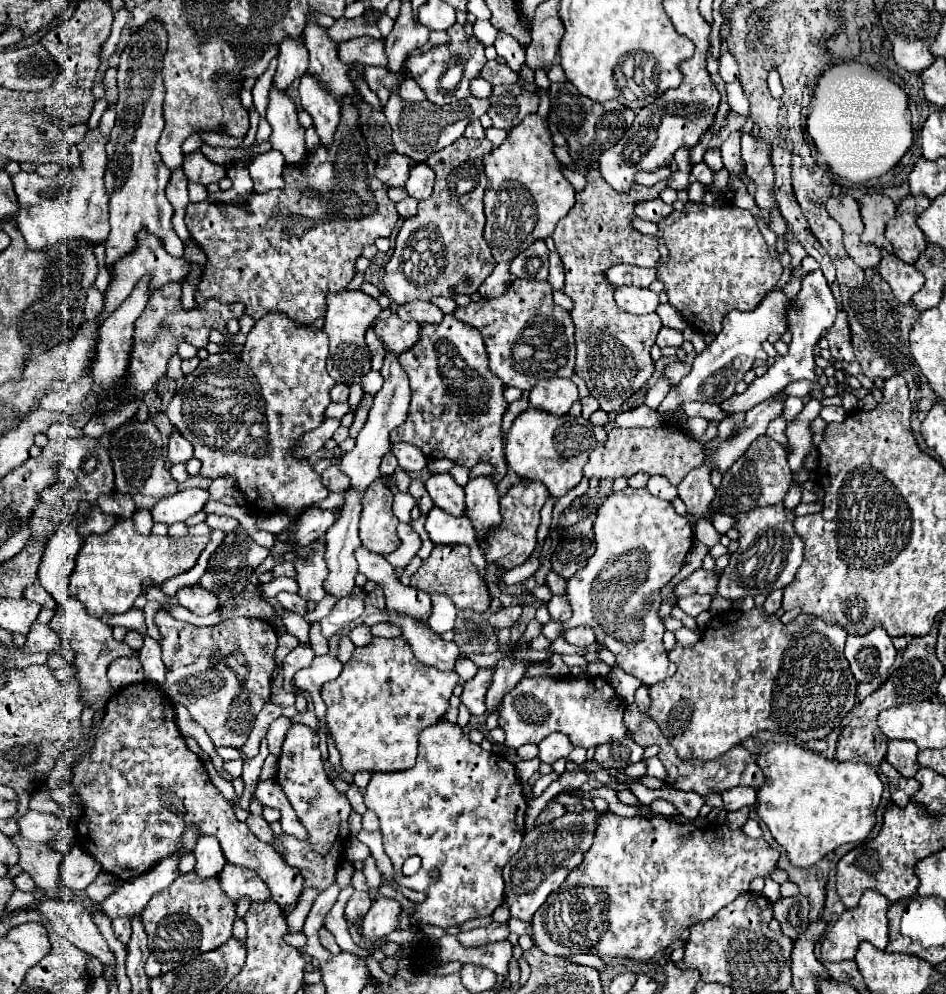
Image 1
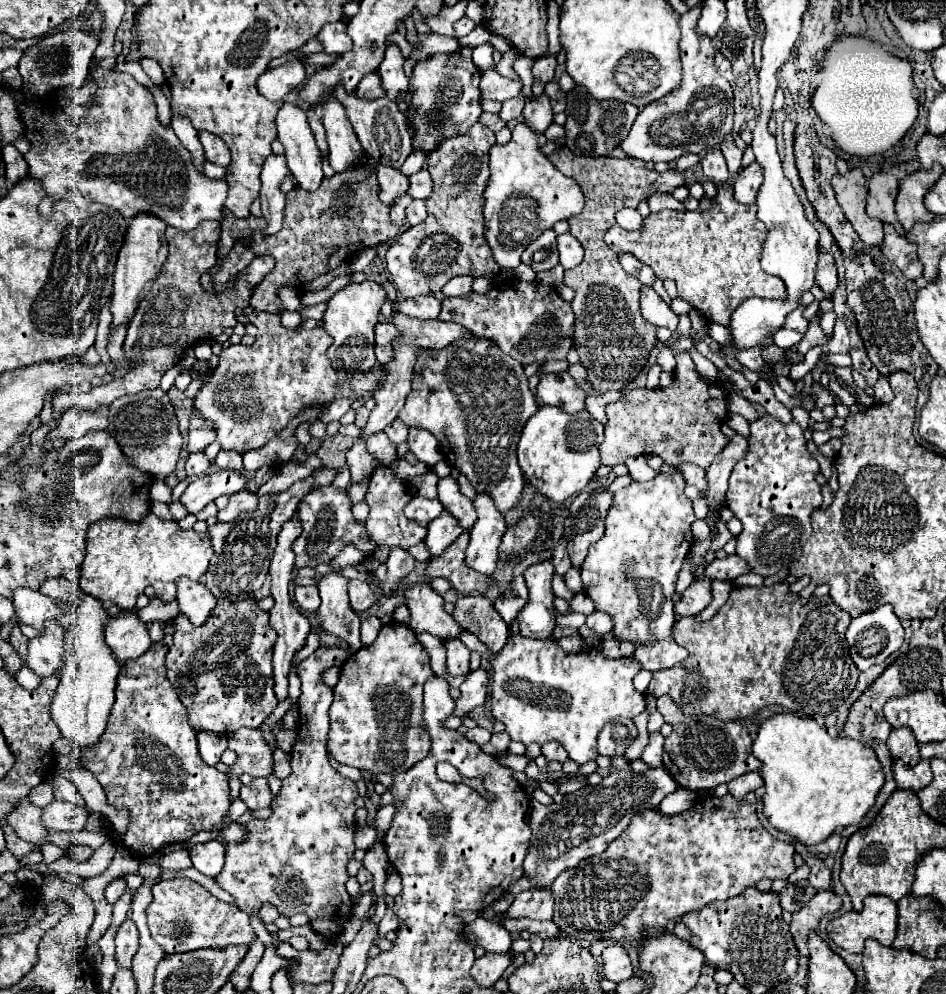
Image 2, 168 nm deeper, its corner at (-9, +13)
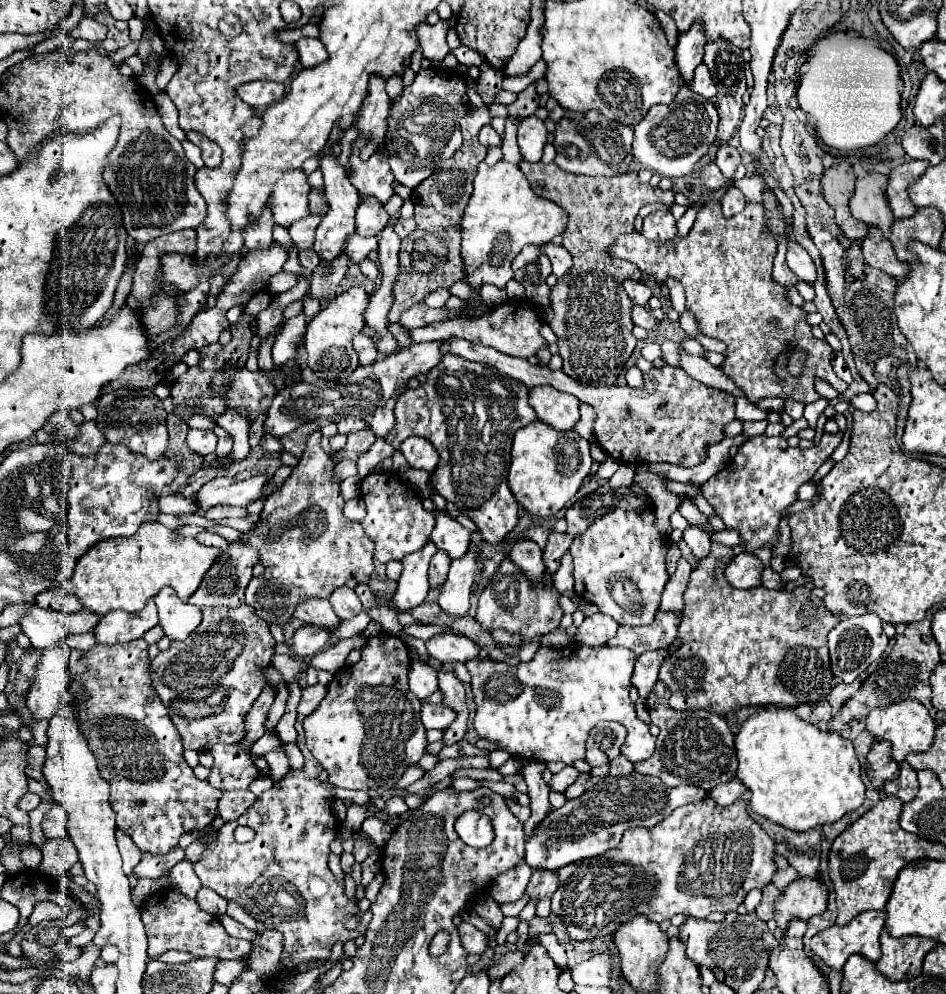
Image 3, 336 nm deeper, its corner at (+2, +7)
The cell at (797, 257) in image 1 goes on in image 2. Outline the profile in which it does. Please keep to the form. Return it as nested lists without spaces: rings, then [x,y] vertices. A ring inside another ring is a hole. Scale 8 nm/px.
[[[756,162],[746,166],[734,182],[734,198],[740,204],[754,204],[756,196],[758,196],[758,190],[760,190],[760,184],[762,184],[762,178],[764,176],[762,176],[760,166]]]

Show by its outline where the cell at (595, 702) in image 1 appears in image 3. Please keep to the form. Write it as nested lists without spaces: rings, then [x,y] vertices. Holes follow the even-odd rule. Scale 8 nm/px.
[[[571,644],[565,648],[545,648],[541,646],[535,652],[535,658],[529,662],[507,664],[473,658],[465,666],[469,668],[473,680],[473,700],[477,704],[473,726],[483,740],[495,742],[497,748],[509,752],[511,756],[523,756],[527,760],[561,760],[573,764],[579,758],[585,758],[585,740],[589,730],[600,721],[621,722],[627,728],[627,737],[621,747],[621,754],[633,764],[647,760],[656,747],[656,737],[649,734],[649,726],[637,720],[635,704],[629,698],[631,674],[635,666],[635,654],[627,648],[599,646],[589,648],[581,644]]]

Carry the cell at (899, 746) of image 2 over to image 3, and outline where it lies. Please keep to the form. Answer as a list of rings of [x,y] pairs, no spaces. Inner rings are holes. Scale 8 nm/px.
[[[875,740],[869,754],[867,754],[867,776],[871,778],[875,788],[881,788],[885,780],[897,778],[899,762],[893,760],[893,752],[889,742]]]

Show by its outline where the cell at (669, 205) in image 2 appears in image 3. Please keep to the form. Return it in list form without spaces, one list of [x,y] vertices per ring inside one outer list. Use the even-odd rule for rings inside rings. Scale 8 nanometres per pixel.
[[[659,210],[643,218],[641,234],[649,240],[673,240],[677,236],[677,220],[669,210]]]

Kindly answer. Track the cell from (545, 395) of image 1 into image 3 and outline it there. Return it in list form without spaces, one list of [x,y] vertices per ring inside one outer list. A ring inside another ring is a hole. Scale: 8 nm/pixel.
[[[535,386],[529,390],[529,404],[541,422],[557,430],[571,430],[579,420],[579,400],[553,390],[553,386]]]

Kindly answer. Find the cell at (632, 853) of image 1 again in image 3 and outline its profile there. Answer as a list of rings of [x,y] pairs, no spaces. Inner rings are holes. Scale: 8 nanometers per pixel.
[[[705,798],[701,802],[695,802],[695,804],[687,804],[687,806],[677,808],[669,818],[661,820],[653,828],[625,830],[619,846],[613,848],[613,850],[609,850],[609,852],[605,852],[603,856],[585,858],[585,862],[573,862],[573,864],[561,868],[557,872],[559,878],[561,878],[561,886],[553,894],[551,912],[557,918],[561,918],[561,922],[567,928],[567,936],[571,940],[595,940],[595,938],[603,938],[603,936],[613,936],[621,924],[633,920],[635,916],[647,916],[653,922],[663,922],[663,920],[671,920],[673,914],[689,914],[689,916],[695,916],[695,918],[707,918],[711,912],[731,912],[731,910],[737,910],[737,906],[745,900],[747,892],[753,890],[753,888],[763,890],[767,884],[771,884],[771,878],[773,878],[775,872],[777,872],[777,864],[775,864],[775,846],[773,846],[773,840],[767,836],[767,832],[757,822],[753,822],[749,818],[747,808],[745,808],[745,802],[739,798],[731,806],[717,806],[711,798]]]

